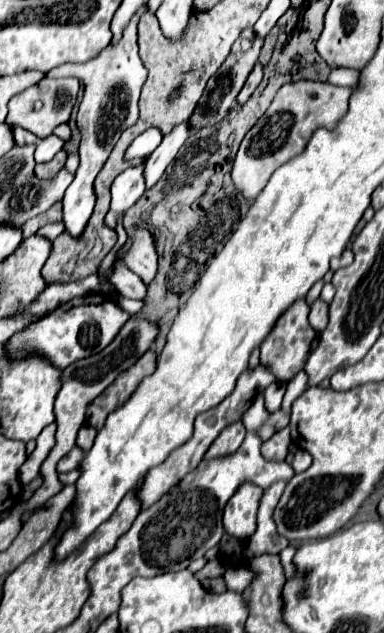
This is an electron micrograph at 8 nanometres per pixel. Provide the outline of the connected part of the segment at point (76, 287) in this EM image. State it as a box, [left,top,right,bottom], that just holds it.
[16,274,114,318]

